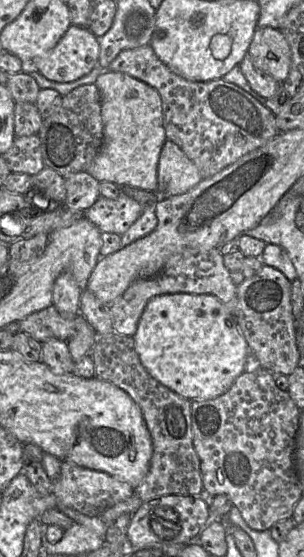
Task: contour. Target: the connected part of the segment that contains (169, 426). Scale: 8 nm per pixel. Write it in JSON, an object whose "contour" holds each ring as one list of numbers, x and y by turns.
{"contour":[[115,332,99,336,89,355,94,363,94,377,116,385,137,404,152,440,149,471,134,488,134,495,145,502,170,494,203,494,200,460,192,442,192,401,179,396,149,375,139,359,131,336]]}

